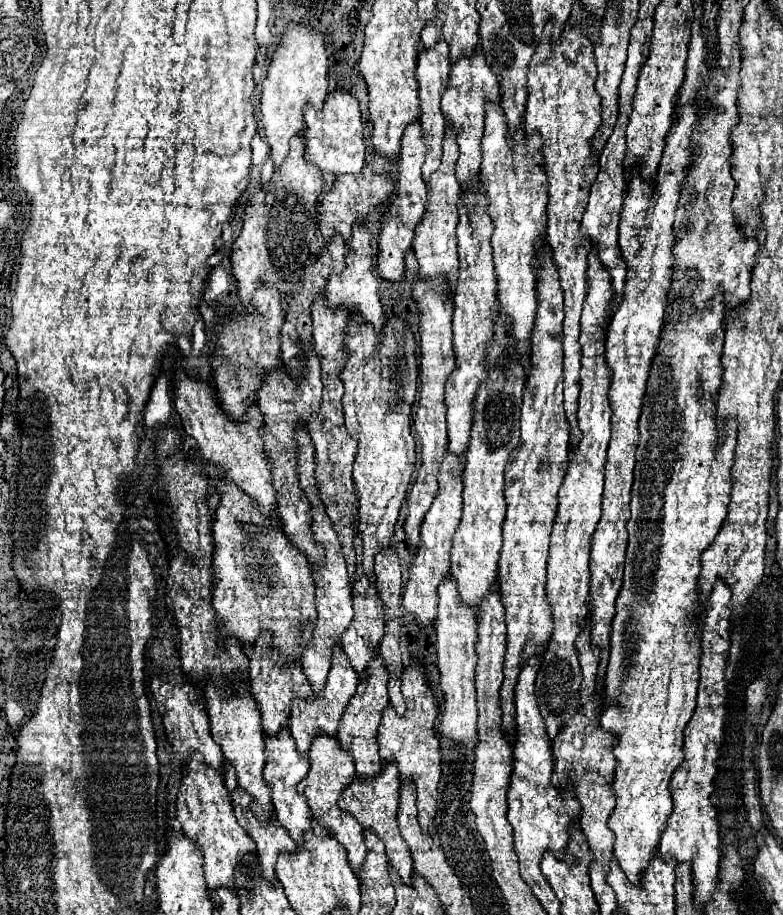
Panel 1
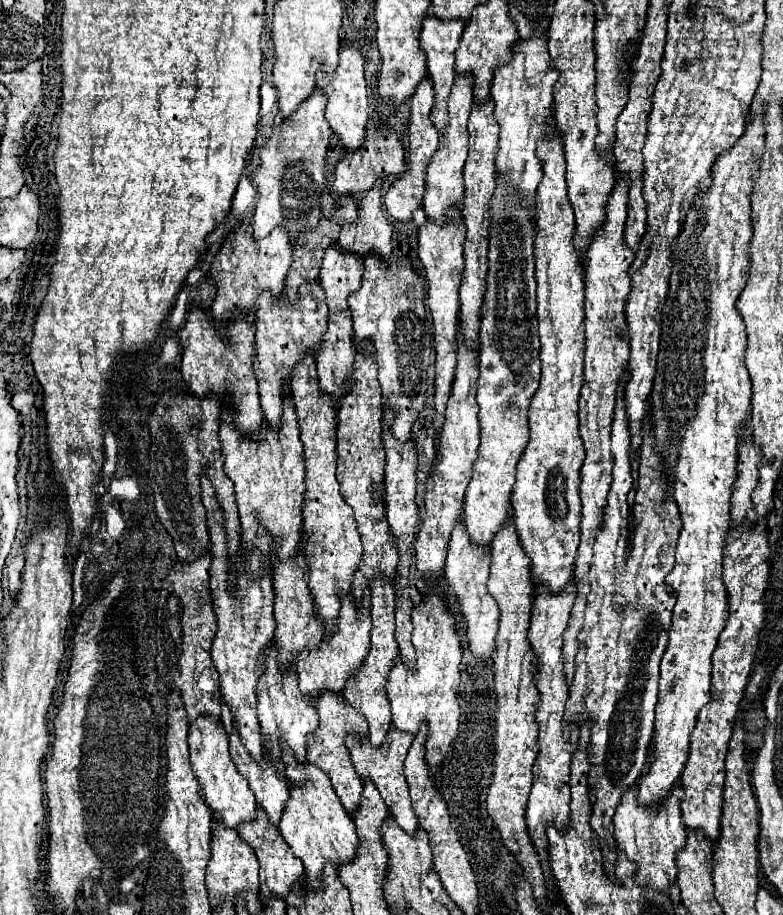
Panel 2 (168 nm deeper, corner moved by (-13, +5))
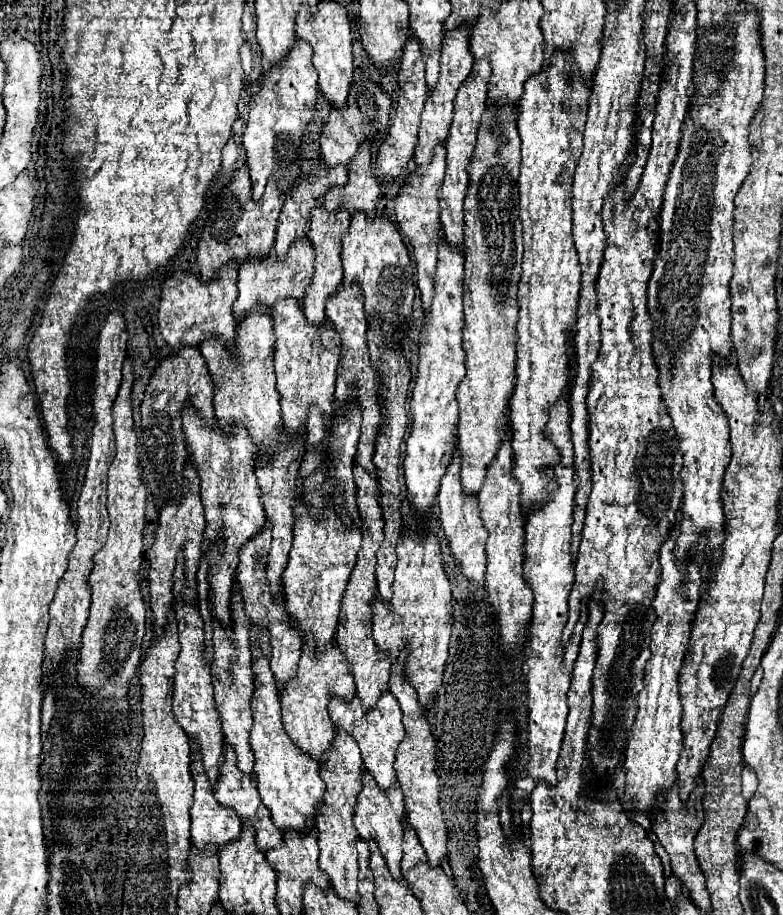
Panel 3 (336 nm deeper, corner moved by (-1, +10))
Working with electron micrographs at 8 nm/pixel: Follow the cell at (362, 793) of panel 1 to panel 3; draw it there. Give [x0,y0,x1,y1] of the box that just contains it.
[329,690,405,790]

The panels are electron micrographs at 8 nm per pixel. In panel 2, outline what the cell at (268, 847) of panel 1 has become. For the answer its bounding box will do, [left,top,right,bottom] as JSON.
[229,731,289,827]

